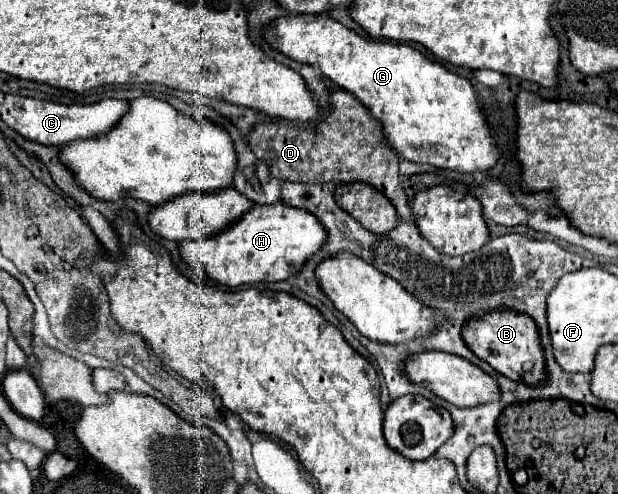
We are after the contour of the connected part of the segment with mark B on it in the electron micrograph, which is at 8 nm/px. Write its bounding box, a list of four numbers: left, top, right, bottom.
[461,309,545,385]

